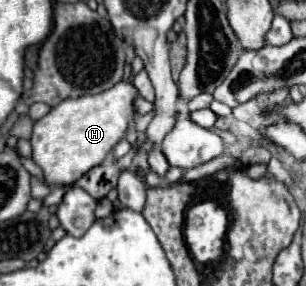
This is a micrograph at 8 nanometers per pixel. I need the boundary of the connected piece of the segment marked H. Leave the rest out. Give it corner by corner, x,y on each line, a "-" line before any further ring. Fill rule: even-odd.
120,81
102,93
66,99
38,119
32,129
30,145
32,161
42,169
44,181
48,185
74,185
92,167
100,165
134,121
136,113
132,103
136,97
136,87
128,81

